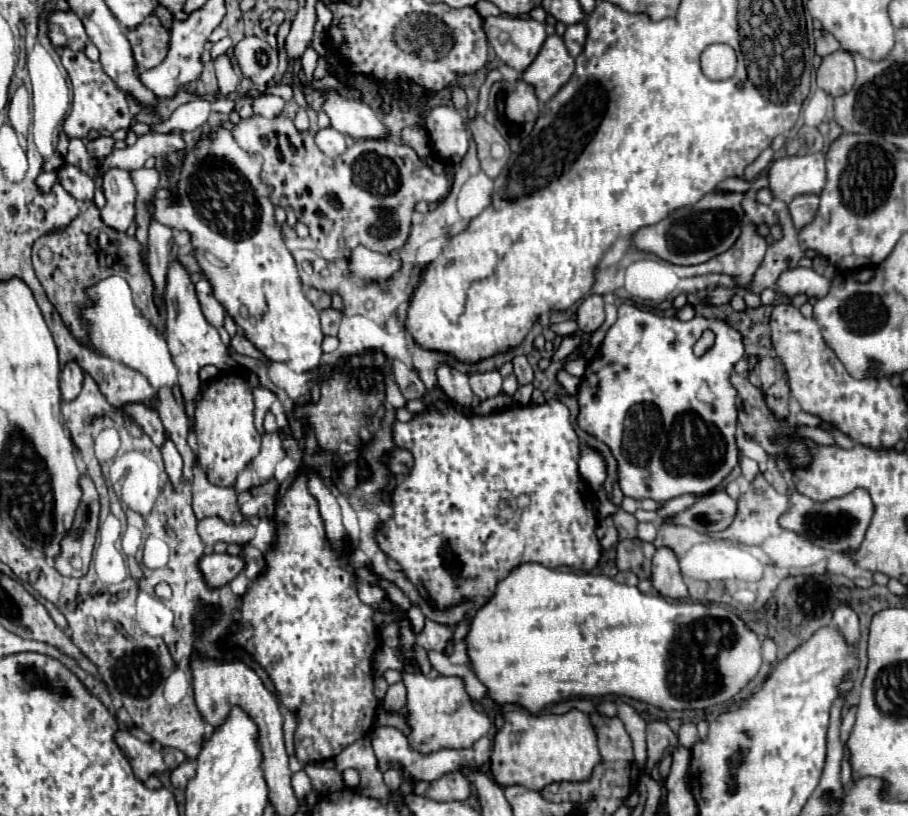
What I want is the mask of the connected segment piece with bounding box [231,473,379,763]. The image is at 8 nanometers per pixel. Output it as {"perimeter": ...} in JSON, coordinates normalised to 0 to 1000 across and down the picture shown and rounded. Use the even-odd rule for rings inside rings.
{"perimeter":[[[329,580],[318,602],[303,616],[305,668],[292,680],[294,697],[279,712],[274,727],[265,734],[268,773],[254,781],[254,788],[270,793],[281,810],[296,825],[309,859],[327,876],[325,928],[331,935],[351,935],[371,928],[382,913],[400,903],[413,886],[415,854],[411,852],[411,803],[417,786],[411,771],[411,746],[398,739],[391,724],[389,697],[373,688],[360,670],[356,638],[347,609],[338,602],[338,585]]]}

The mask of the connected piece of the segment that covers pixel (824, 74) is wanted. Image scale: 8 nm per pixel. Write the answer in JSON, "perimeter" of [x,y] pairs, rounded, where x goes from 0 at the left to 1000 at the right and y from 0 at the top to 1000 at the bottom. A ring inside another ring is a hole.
{"perimeter":[[[920,63],[906,70],[900,85],[900,107],[917,119],[935,114],[942,102],[942,75],[935,63]]]}

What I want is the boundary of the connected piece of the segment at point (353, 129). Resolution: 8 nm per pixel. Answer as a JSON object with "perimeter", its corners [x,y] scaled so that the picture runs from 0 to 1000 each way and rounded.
{"perimeter":[[[351,109],[356,119],[356,136],[365,146],[365,156],[378,165],[391,170],[420,170],[426,165],[426,158],[415,146],[415,141],[395,121],[382,121],[371,109]]]}

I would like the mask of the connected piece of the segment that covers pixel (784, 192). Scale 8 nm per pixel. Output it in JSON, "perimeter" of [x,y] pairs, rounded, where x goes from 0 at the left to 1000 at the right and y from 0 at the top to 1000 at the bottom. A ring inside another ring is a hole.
{"perimeter":[[[895,188],[895,190],[873,190],[851,197],[847,207],[847,232],[851,234],[851,241],[871,249],[873,241],[895,237],[904,239],[911,224],[911,210],[909,210],[909,190]]]}

